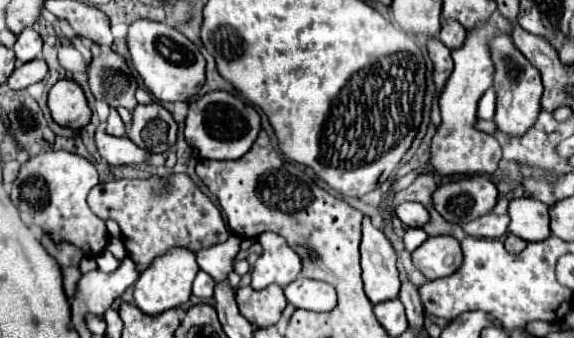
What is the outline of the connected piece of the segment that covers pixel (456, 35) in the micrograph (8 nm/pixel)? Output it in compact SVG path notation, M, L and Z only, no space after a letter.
M444 21L442 23L442 31L440 31L440 41L448 47L448 49L458 49L460 43L466 41L466 31L460 23L454 21Z

